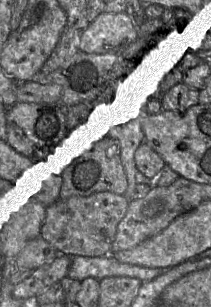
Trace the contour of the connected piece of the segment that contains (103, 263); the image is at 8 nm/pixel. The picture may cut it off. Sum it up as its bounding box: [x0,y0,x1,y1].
[68,255,167,283]

